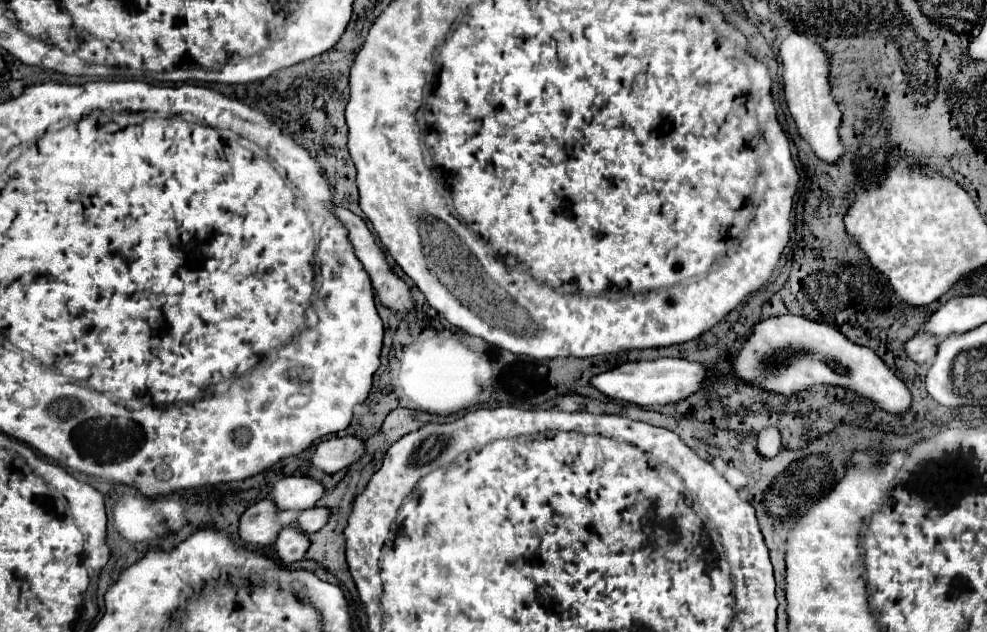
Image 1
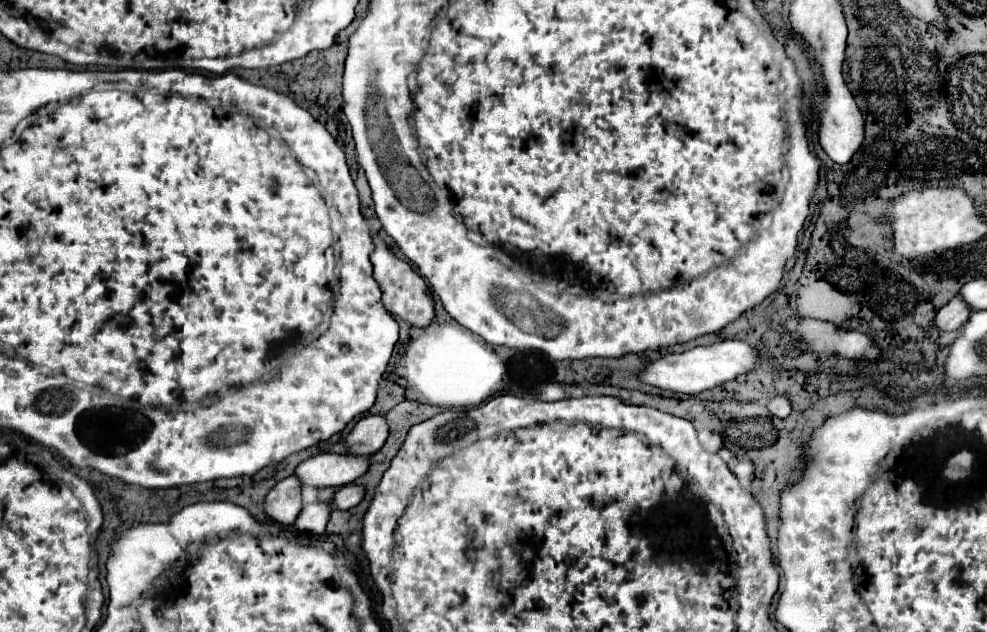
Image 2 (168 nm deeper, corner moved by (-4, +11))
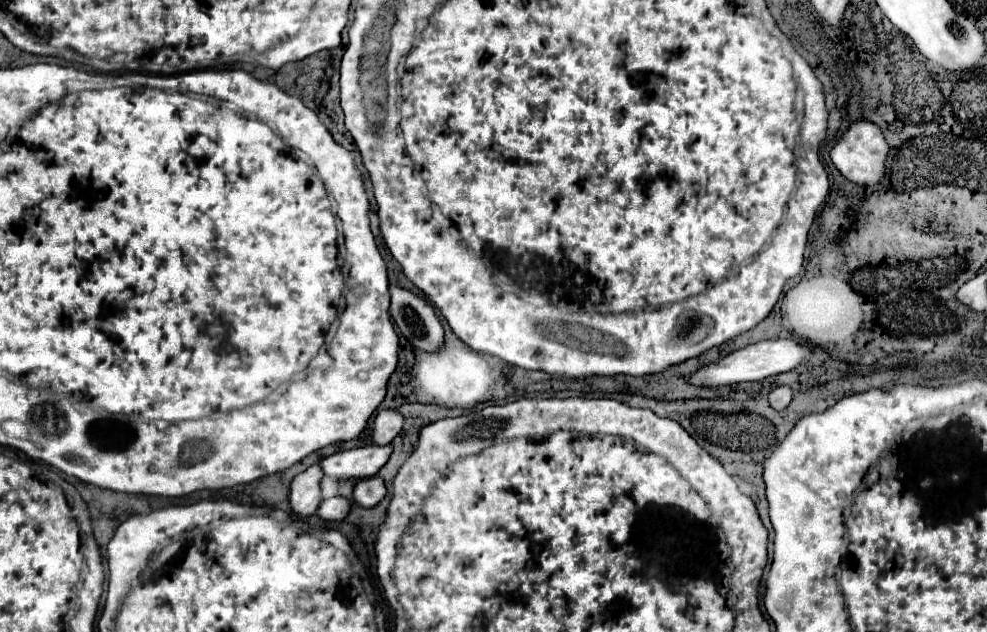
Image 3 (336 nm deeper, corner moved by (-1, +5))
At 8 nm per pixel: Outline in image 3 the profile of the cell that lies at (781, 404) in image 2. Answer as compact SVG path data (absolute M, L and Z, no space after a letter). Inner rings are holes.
M779 385L769 393L769 403L773 409L783 411L791 403L791 397L793 397L793 389L787 385Z

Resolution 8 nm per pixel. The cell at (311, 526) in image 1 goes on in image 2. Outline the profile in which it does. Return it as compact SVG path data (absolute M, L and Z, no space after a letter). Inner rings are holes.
M360 485L340 487L340 489L334 493L334 497L332 497L330 503L332 503L334 507L338 507L338 509L352 509L352 507L358 505L360 499L364 497L362 491L364 491L364 487L360 487Z

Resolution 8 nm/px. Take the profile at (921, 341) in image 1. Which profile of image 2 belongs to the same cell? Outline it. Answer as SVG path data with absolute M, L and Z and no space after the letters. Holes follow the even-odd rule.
M956 295L948 305L944 305L936 317L934 317L934 327L938 331L958 331L970 315L970 309L966 309L966 303Z

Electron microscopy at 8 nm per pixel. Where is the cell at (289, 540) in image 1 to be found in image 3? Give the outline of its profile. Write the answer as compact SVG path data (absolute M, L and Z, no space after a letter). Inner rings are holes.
M345 497L325 499L317 511L317 515L325 521L343 521L351 509L351 501Z

